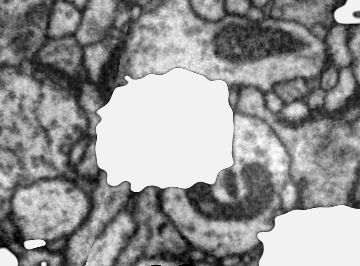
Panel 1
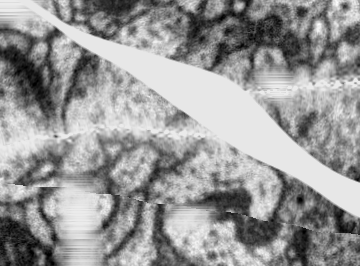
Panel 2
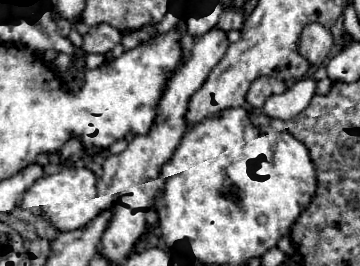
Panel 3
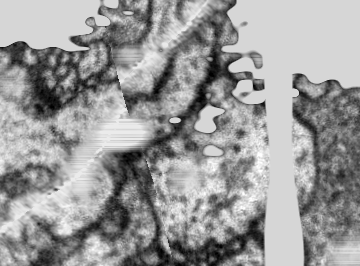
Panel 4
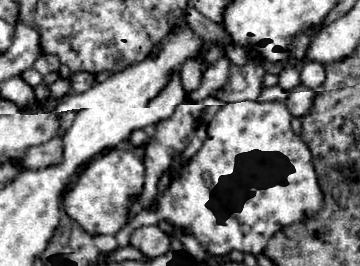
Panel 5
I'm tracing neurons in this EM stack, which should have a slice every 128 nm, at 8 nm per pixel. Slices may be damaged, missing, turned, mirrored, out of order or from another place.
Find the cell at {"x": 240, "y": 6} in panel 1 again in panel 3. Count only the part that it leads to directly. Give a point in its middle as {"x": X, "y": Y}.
{"x": 125, "y": 177}

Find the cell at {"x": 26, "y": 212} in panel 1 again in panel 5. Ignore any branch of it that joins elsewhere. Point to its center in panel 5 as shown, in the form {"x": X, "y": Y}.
{"x": 102, "y": 201}

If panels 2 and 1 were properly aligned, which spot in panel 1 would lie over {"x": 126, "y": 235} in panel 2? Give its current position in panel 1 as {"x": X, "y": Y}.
{"x": 111, "y": 209}

